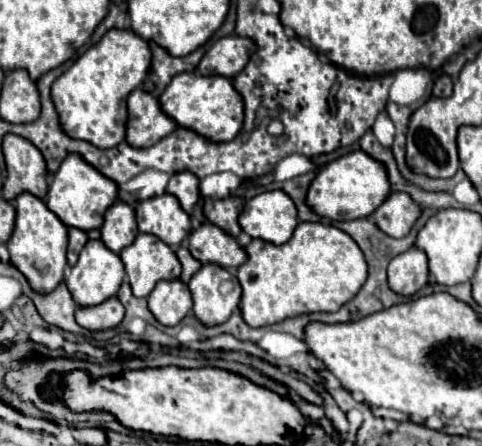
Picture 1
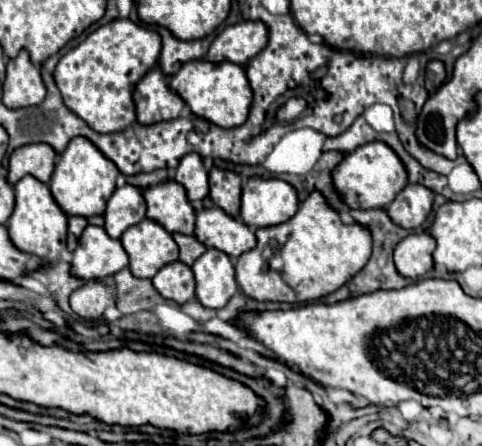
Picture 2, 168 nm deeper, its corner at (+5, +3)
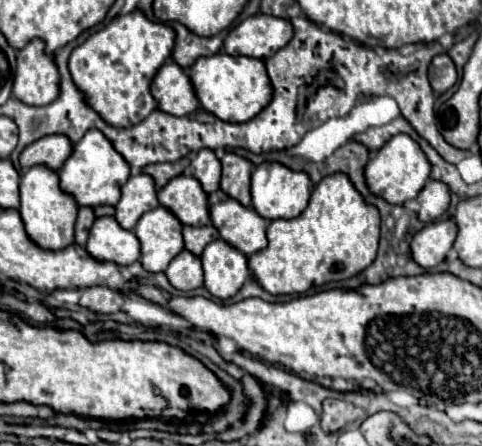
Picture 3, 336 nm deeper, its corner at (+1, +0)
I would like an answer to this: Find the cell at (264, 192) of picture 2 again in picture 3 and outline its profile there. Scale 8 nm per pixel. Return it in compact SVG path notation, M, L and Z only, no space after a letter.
M262 163L252 173L252 207L260 217L264 217L268 221L294 219L308 205L310 185L312 183L310 183L306 173L290 171L288 167L284 167L280 163Z

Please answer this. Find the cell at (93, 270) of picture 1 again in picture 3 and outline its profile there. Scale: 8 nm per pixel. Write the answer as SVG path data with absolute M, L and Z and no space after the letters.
M100 217L90 229L86 251L96 261L132 265L140 257L140 243L132 231L118 227L114 217Z

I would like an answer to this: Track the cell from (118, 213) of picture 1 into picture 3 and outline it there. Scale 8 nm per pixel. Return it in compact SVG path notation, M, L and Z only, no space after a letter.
M132 175L122 185L122 197L116 205L116 221L122 229L134 229L134 225L140 221L140 217L158 207L154 179L150 175Z

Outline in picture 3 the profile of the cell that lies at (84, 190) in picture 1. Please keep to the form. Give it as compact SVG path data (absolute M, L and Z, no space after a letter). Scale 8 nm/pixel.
M90 129L86 135L74 145L72 155L66 159L62 169L58 171L60 187L66 195L72 195L78 207L98 207L98 205L116 205L120 187L130 177L128 163L114 151L112 143L98 131Z

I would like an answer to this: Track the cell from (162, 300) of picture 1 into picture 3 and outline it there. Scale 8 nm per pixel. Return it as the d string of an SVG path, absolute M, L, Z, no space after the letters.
M184 249L182 253L178 253L170 261L170 265L166 269L166 277L172 283L172 287L176 287L178 291L198 289L202 285L202 265L200 265L200 259Z

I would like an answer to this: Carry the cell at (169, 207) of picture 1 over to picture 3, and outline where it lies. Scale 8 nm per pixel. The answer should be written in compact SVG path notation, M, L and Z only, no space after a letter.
M178 175L174 179L170 179L170 183L166 183L166 187L162 187L158 191L158 201L164 209L172 211L178 221L182 225L208 225L210 217L208 217L208 197L202 191L200 183L194 177L186 177L186 175Z

